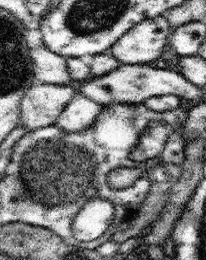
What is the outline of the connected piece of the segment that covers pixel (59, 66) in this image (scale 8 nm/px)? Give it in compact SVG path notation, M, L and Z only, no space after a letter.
M45 45L30 49L34 76L43 83L51 84L74 84L69 76L67 60L55 52L51 52Z

